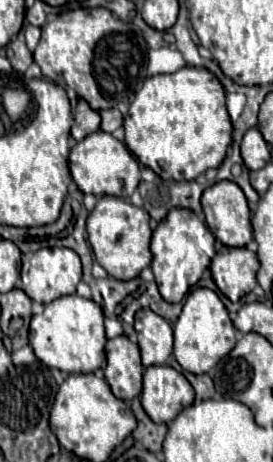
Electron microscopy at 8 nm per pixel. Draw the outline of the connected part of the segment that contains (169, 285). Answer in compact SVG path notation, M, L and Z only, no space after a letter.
M175 208L175 212L169 212L167 220L161 220L155 228L151 238L151 252L151 270L155 274L155 282L163 300L179 304L209 268L209 262L215 256L215 236L193 212L183 212Z

